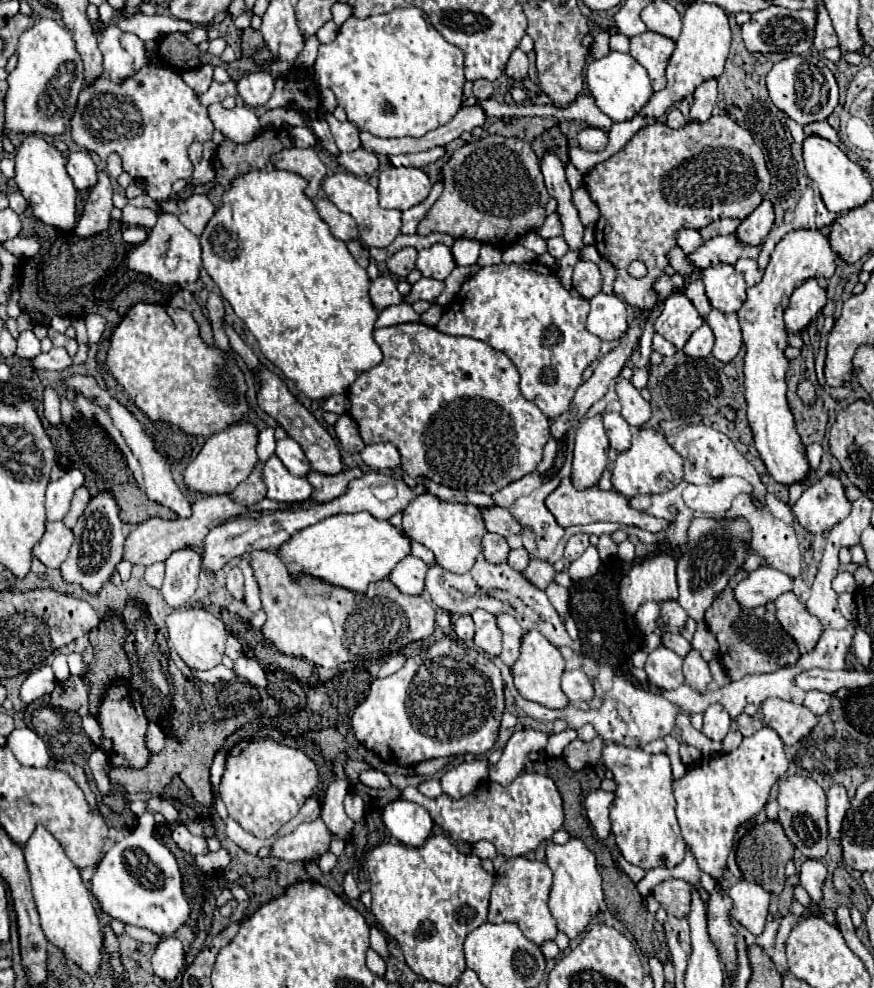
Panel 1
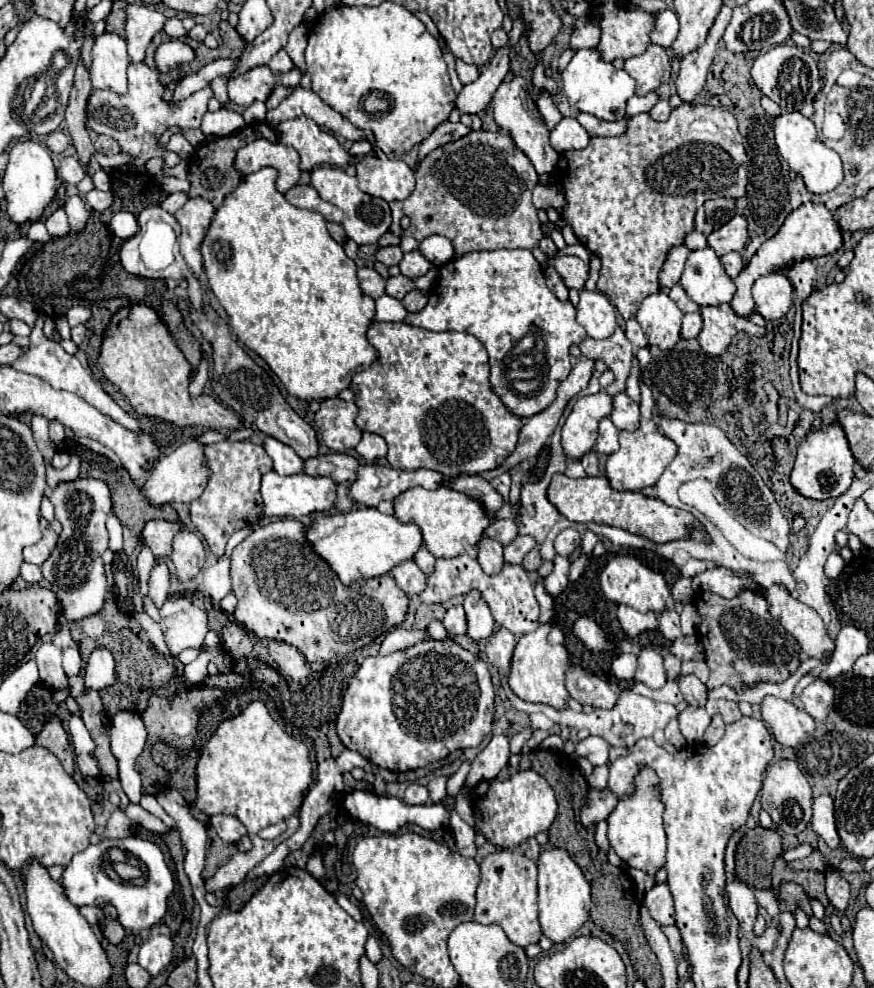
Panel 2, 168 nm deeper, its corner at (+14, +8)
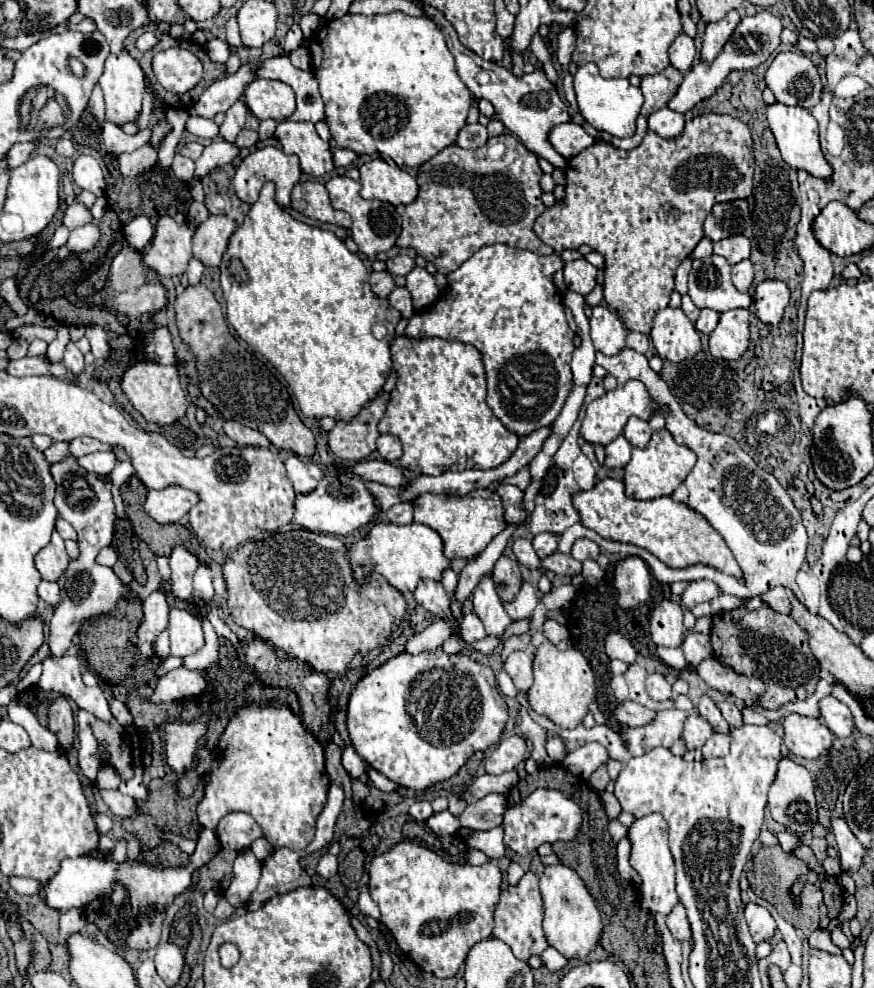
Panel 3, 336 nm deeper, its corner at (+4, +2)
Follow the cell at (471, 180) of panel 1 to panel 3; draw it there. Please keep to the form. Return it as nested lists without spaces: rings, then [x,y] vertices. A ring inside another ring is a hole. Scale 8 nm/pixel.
[[[502,134],[498,138],[492,138],[476,150],[464,150],[452,144],[420,166],[418,198],[408,206],[396,208],[398,214],[402,216],[402,234],[398,236],[396,246],[414,248],[428,262],[434,262],[438,272],[442,274],[450,274],[452,270],[460,268],[476,250],[490,244],[506,244],[510,248],[530,250],[534,254],[548,256],[554,250],[544,242],[540,242],[540,238],[534,232],[534,222],[544,212],[544,204],[540,200],[542,198],[540,178],[542,170],[538,166],[536,154],[526,150],[524,144],[518,142],[518,138],[514,138],[512,134]],[[494,142],[504,144],[502,156],[490,156],[490,146]]]

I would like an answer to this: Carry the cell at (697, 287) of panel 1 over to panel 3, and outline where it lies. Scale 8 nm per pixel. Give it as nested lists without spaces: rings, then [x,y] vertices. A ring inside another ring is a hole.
[[[688,294],[682,296],[682,310],[684,310],[684,314],[690,318],[690,322],[696,322],[696,318],[700,316],[700,308],[692,302],[692,298],[690,298]]]

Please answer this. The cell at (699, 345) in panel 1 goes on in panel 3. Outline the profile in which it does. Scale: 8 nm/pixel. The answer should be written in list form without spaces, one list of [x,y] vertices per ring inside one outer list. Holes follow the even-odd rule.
[[[704,308],[704,310],[700,312],[700,318],[696,320],[694,328],[696,328],[698,332],[702,332],[702,334],[710,334],[710,332],[716,328],[716,324],[718,324],[718,318],[720,318],[720,314],[718,314],[718,312]]]

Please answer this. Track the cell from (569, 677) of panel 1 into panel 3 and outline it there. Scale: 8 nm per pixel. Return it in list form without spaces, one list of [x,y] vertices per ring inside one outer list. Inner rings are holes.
[[[624,700],[618,704],[616,712],[614,712],[614,718],[620,722],[620,724],[626,724],[626,726],[644,726],[648,724],[652,718],[656,716],[654,710],[648,710],[632,700]]]

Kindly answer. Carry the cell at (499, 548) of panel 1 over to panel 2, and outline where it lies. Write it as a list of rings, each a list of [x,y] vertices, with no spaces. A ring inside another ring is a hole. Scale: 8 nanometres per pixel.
[[[486,536],[486,540],[482,540],[482,544],[478,544],[478,562],[482,566],[482,570],[490,576],[498,574],[504,566],[504,556],[502,556],[502,544],[498,544],[496,540],[490,540]]]

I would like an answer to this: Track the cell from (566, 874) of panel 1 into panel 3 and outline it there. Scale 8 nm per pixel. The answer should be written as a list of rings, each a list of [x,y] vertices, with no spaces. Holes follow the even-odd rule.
[[[556,864],[546,866],[540,876],[540,892],[544,900],[544,936],[552,948],[556,948],[564,958],[584,960],[596,946],[602,934],[602,916],[594,898],[590,896],[582,878],[568,866]]]

